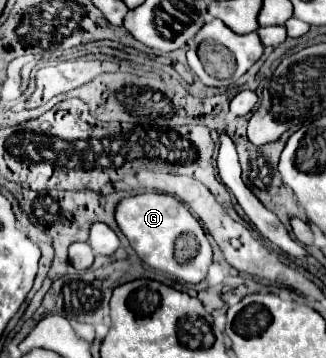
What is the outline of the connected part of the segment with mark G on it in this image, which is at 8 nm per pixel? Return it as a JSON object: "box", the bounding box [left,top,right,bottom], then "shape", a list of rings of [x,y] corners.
{"box":[115,193,213,283],"shape":[[[141,193],[125,197],[117,203],[115,221],[121,233],[129,239],[133,251],[151,269],[173,275],[185,283],[201,283],[213,259],[211,245],[199,221],[191,211],[171,195],[165,193]]]}

